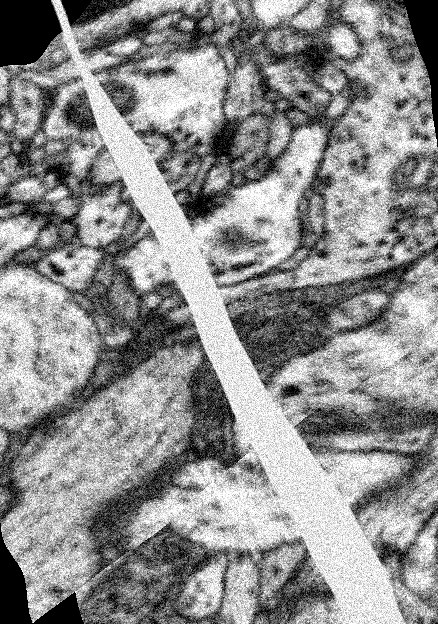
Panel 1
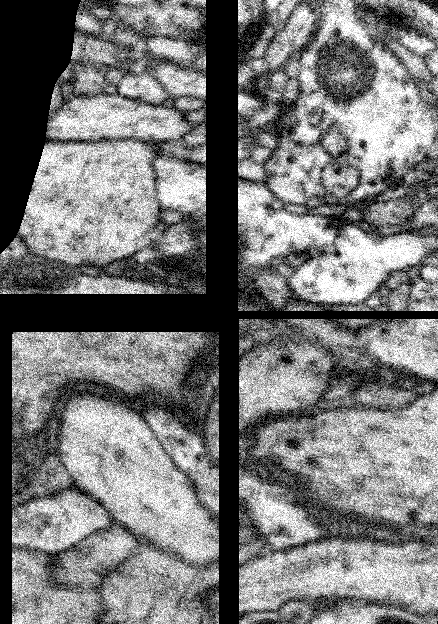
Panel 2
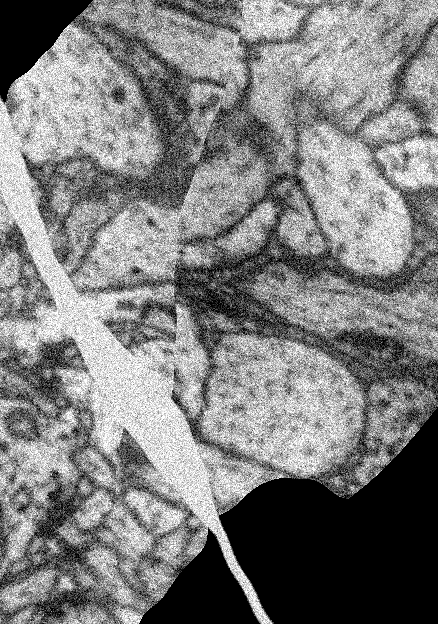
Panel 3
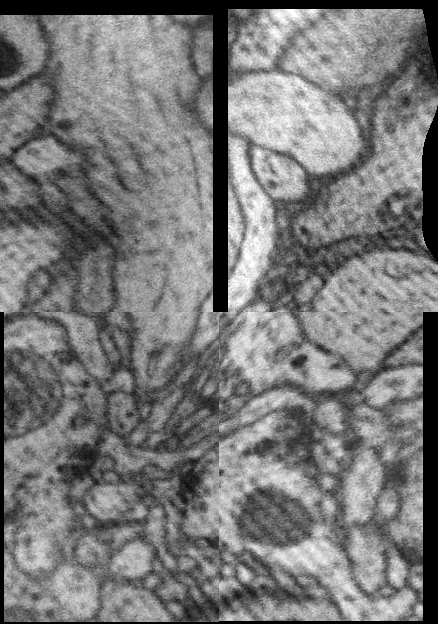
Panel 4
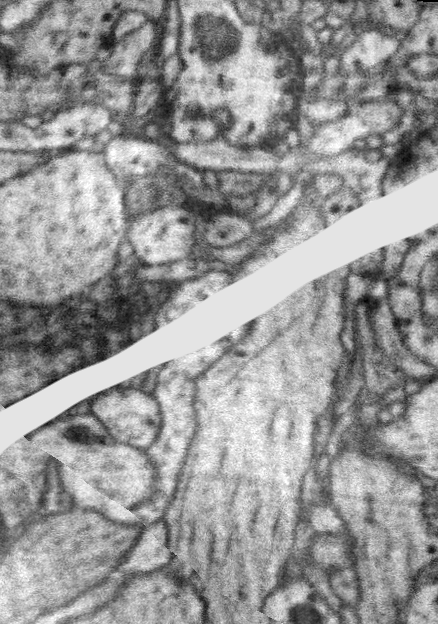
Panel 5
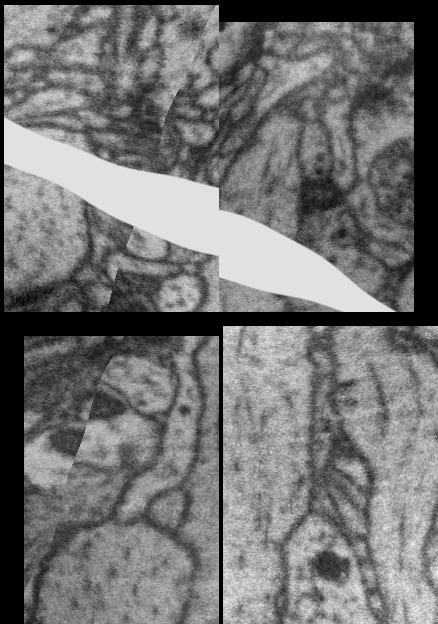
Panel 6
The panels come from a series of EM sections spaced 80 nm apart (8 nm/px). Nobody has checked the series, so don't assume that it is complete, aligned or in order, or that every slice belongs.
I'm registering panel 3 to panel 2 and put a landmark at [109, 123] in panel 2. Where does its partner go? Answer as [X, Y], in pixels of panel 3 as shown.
[230, 464]

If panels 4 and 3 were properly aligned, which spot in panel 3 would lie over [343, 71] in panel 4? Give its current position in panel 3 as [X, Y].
[436, 229]

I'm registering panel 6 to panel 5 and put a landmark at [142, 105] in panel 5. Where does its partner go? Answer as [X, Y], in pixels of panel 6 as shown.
[116, 99]

